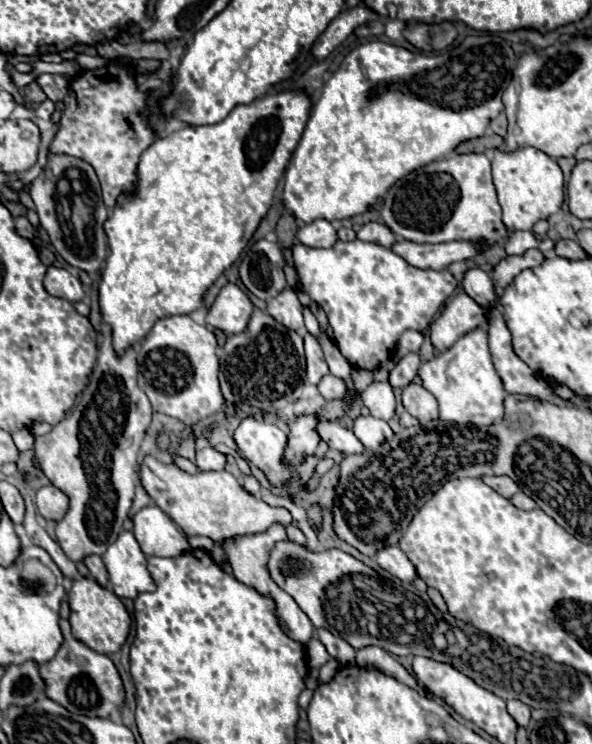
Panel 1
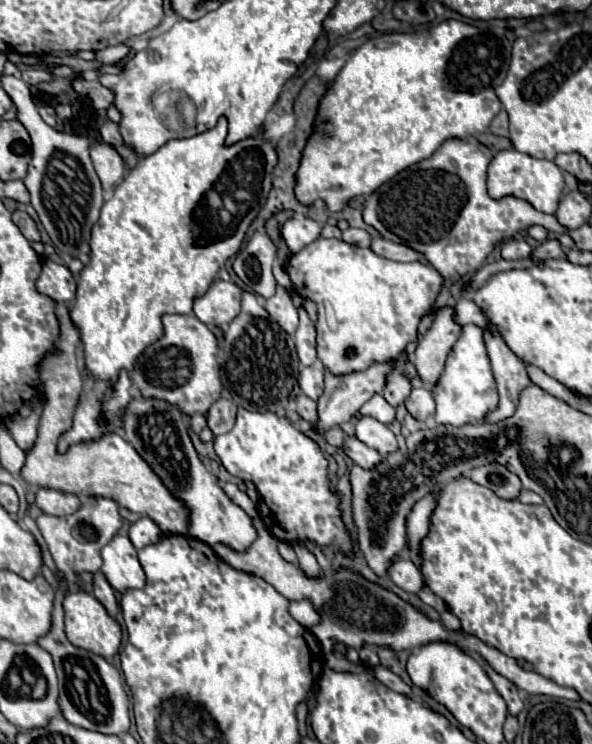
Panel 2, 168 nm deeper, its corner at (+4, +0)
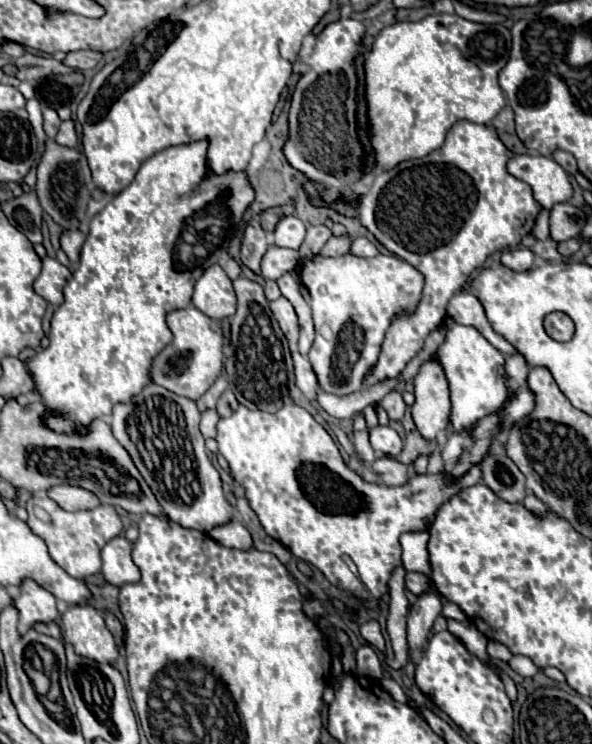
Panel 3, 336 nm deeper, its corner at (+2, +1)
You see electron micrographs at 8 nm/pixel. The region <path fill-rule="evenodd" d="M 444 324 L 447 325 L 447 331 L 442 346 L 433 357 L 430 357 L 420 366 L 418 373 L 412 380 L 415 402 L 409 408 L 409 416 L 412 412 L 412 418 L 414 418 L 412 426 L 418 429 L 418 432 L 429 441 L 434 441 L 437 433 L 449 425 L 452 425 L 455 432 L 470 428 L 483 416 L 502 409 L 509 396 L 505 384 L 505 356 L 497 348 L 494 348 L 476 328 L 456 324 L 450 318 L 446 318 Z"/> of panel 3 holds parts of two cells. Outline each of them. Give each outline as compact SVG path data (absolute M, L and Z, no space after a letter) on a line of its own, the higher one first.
M446 318L444 324L447 325L446 337L434 357L442 364L449 384L449 425L452 425L455 432L459 432L470 428L483 416L493 414L504 407L509 396L505 384L505 356L476 328L456 324L450 318Z
M430 357L420 366L414 380L415 402L409 408L414 424L426 440L434 441L437 433L449 426L451 400L449 384L436 357Z

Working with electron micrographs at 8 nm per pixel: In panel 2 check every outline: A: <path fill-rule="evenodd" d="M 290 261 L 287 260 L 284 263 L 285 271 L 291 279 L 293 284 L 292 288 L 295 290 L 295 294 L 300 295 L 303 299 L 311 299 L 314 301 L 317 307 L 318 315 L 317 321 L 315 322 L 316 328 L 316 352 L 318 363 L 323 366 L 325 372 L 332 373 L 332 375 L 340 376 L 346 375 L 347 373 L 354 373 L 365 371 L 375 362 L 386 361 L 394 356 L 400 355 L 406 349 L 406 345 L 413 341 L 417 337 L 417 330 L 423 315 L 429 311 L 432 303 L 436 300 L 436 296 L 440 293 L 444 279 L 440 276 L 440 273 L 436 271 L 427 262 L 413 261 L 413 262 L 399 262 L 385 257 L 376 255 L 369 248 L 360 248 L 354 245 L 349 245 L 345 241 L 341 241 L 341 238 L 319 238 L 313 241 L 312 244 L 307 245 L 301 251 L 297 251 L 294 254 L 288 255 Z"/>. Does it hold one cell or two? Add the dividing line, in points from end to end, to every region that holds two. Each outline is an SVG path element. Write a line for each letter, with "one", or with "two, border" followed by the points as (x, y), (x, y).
A: one

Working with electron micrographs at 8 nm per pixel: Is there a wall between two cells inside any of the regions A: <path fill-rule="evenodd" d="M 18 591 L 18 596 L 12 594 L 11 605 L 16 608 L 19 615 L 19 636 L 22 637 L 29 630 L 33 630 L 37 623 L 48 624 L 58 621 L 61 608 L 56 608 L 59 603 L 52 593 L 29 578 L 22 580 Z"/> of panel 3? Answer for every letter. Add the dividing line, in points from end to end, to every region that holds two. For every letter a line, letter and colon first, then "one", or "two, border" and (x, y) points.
A: one

